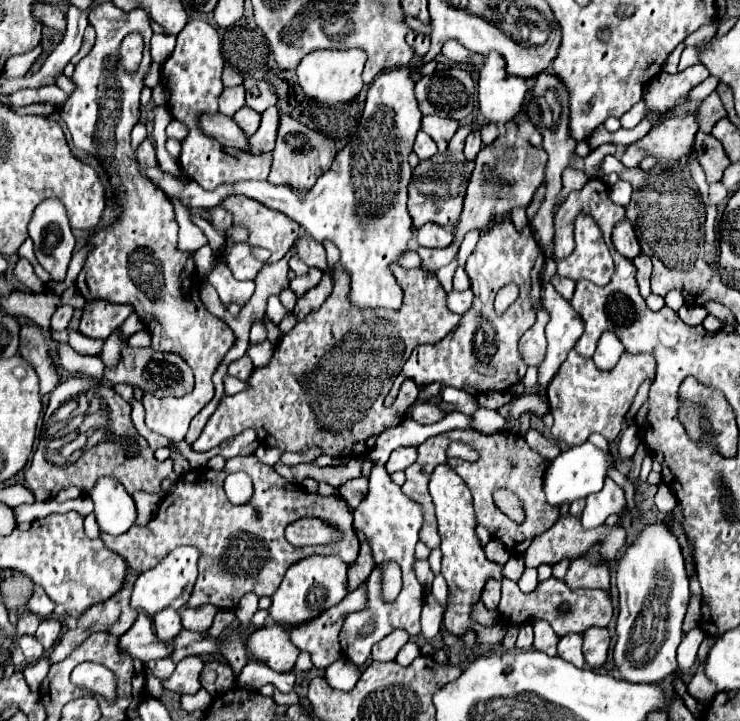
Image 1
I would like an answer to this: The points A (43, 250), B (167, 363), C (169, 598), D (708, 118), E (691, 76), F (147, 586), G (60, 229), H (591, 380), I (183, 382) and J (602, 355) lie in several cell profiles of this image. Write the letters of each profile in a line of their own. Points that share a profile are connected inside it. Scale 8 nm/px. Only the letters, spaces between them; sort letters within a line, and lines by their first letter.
A G
B I
C F
D
E
H
J

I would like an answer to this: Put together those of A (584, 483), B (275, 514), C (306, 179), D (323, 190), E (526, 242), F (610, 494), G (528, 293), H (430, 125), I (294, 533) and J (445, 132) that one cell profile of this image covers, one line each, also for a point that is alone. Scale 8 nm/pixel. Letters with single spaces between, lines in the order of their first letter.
A
B
C
D
E G
F
H J
I

